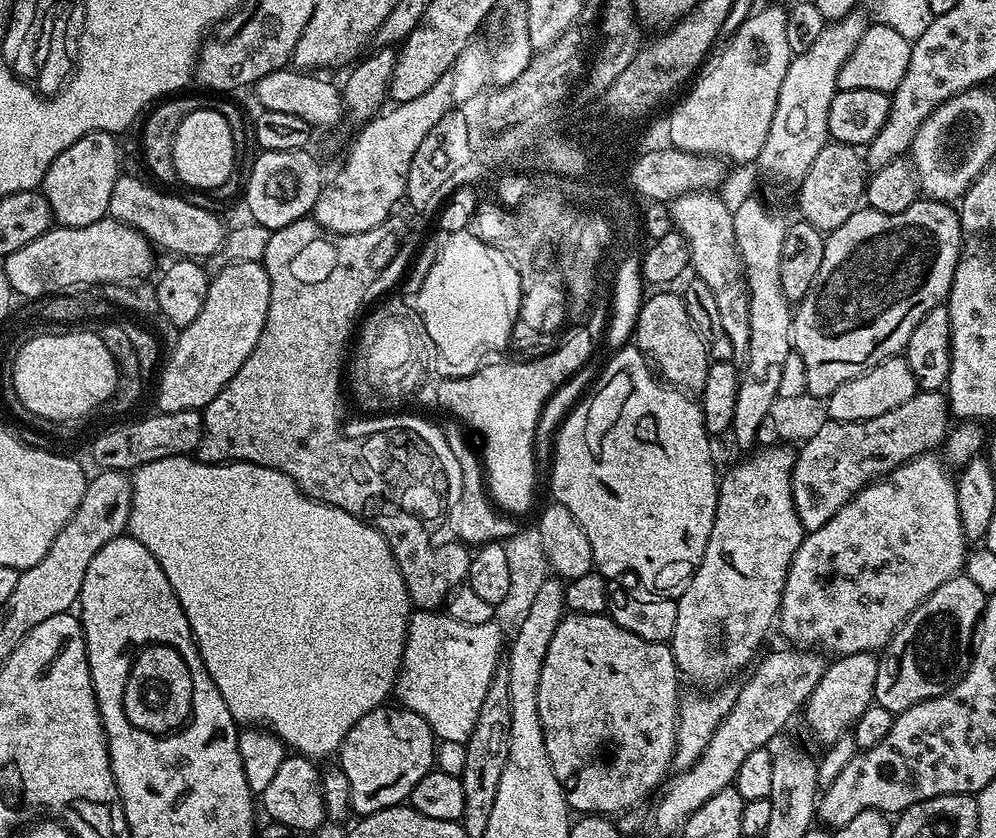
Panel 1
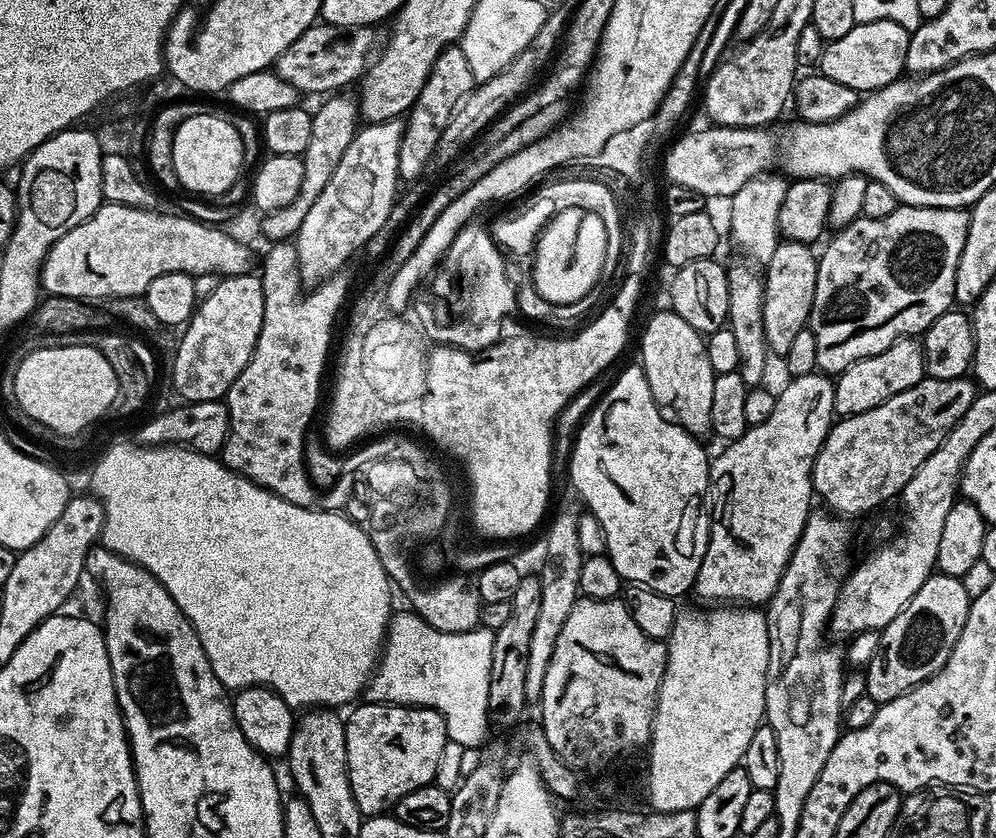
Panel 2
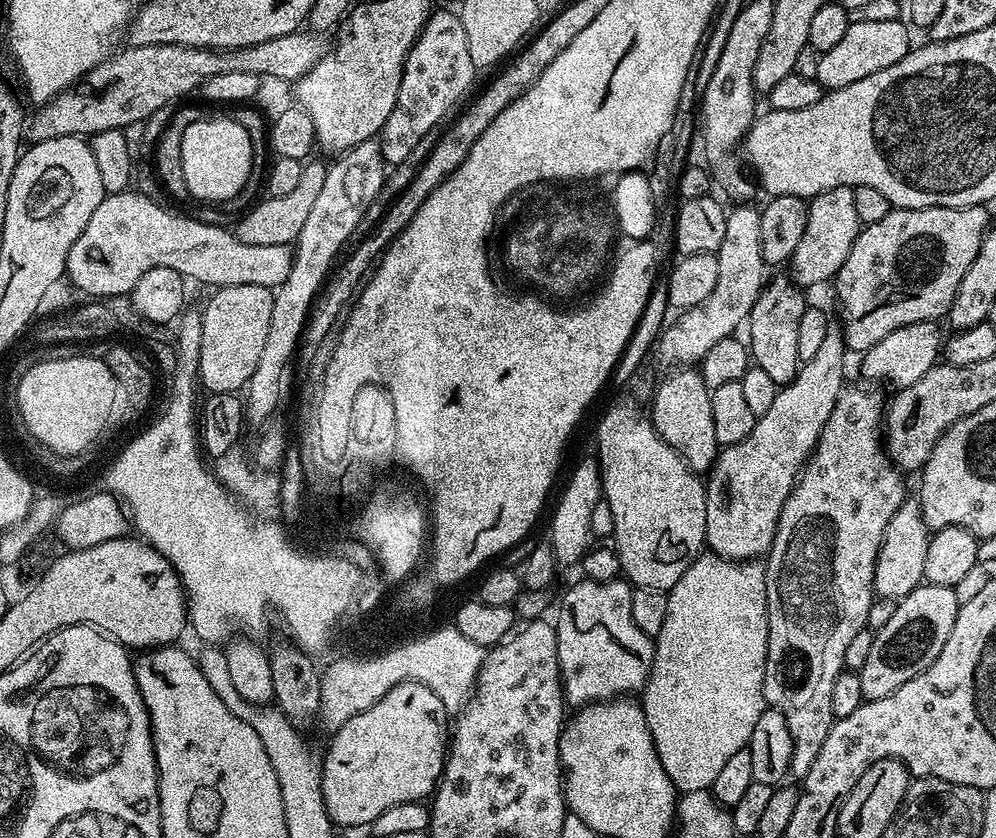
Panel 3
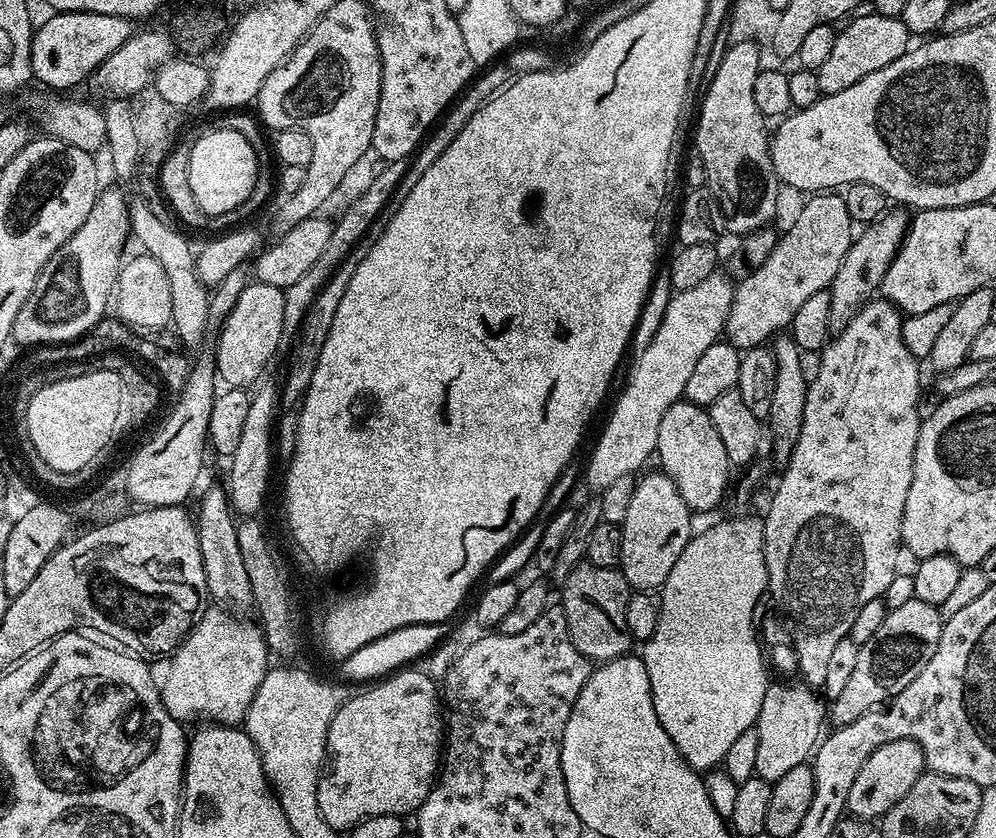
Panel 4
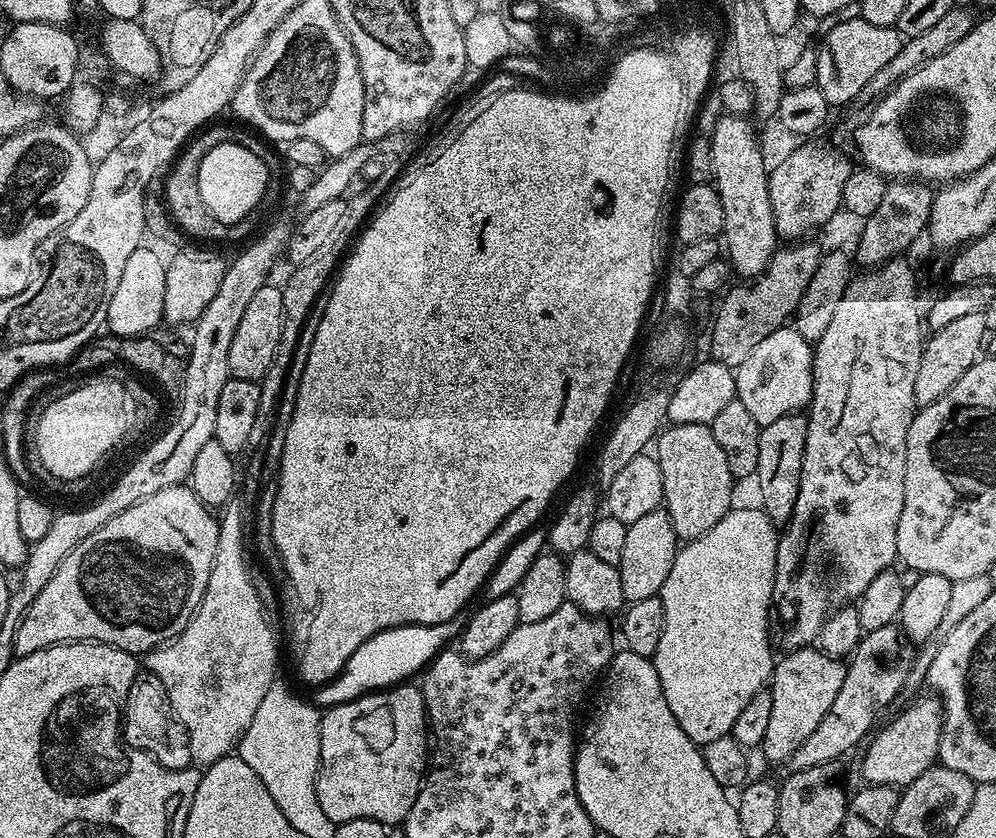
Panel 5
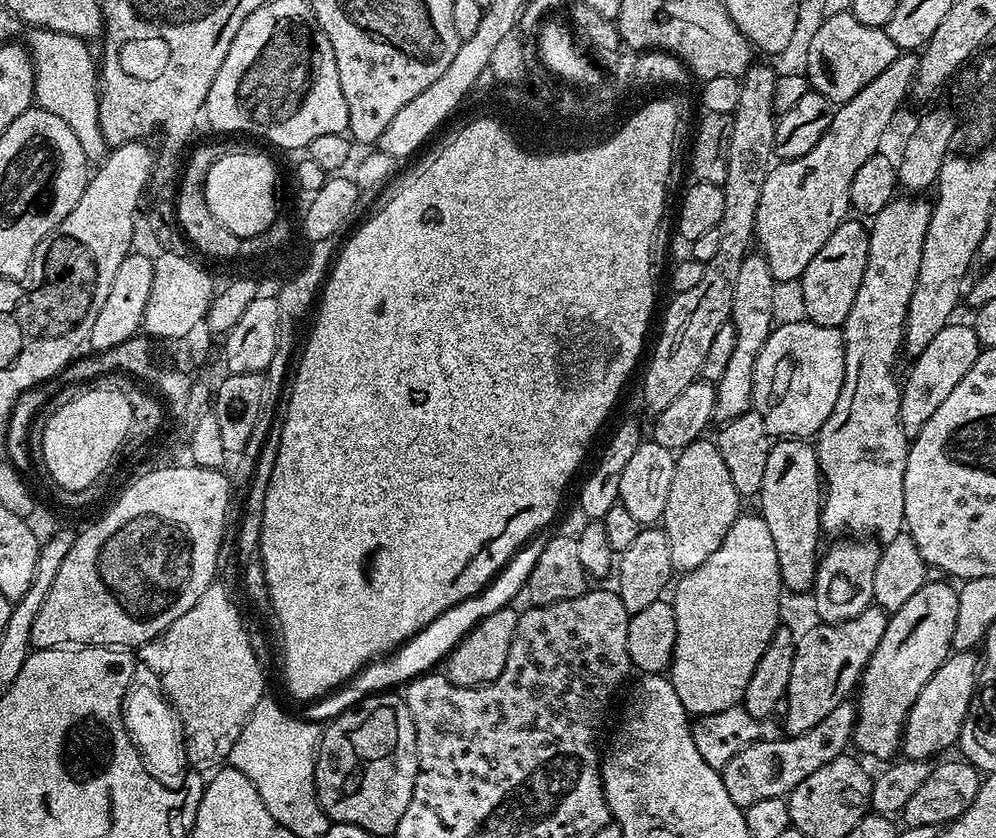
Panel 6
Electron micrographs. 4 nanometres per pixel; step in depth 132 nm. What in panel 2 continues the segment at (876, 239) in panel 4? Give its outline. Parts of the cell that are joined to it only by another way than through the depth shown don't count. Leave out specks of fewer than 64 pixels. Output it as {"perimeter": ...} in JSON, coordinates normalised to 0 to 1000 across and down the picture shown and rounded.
{"perimeter":[[[822,442],[813,446],[794,450],[790,455],[792,458],[787,464],[779,468],[779,479],[777,480],[777,490],[773,493],[773,499],[764,506],[756,506],[751,514],[746,516],[744,520],[734,527],[726,531],[727,536],[723,541],[718,541],[711,560],[711,575],[713,579],[713,629],[711,632],[711,655],[705,666],[705,675],[699,686],[697,698],[698,710],[703,710],[711,718],[734,718],[739,723],[767,723],[775,715],[777,704],[793,671],[793,661],[797,661],[797,652],[809,628],[811,617],[816,610],[817,588],[815,586],[815,557],[819,550],[821,537],[825,537],[825,527],[829,518],[835,511],[837,498],[839,496],[839,486],[837,484],[837,465],[839,464],[836,450]]]}

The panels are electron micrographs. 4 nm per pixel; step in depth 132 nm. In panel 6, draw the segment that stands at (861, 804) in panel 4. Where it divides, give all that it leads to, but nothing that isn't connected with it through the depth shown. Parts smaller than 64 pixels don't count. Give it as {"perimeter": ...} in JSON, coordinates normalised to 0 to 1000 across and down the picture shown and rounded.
{"perimeter":[[[979,777],[956,778],[938,800],[934,814],[926,819],[926,828],[918,833],[918,842],[914,842],[912,856],[908,863],[908,876],[904,881],[907,901],[914,907],[933,908],[942,897],[948,897],[964,882],[964,872],[976,841],[976,829],[980,822],[980,803],[982,783]]]}

